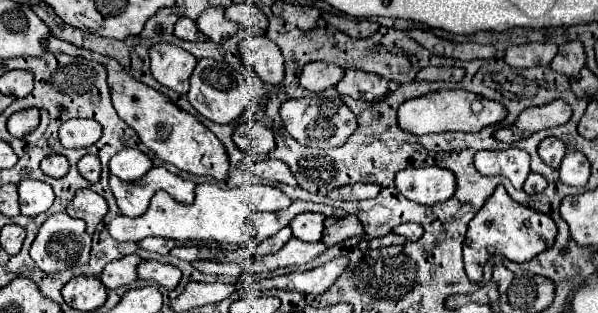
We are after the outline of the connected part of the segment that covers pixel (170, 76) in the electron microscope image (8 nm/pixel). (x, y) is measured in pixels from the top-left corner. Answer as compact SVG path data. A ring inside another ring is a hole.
M157 43L149 49L151 57L151 75L165 87L185 95L189 91L189 77L197 65L197 59L171 45L171 43Z

